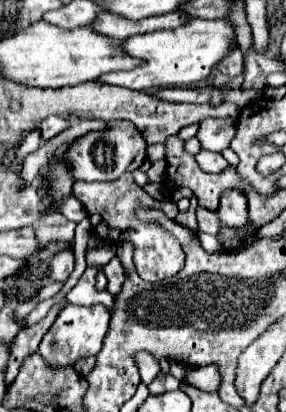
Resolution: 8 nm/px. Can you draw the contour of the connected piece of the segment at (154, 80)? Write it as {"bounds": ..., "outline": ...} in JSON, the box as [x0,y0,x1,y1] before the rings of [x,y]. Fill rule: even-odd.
{"bounds":[99,18,233,90],"outline":[[[193,18],[173,30],[155,30],[147,34],[129,36],[119,44],[119,48],[131,56],[143,60],[141,66],[125,72],[109,72],[99,76],[99,82],[121,86],[129,90],[149,90],[163,86],[187,86],[209,76],[211,68],[225,58],[233,46],[233,26],[227,20],[203,20]]]}

